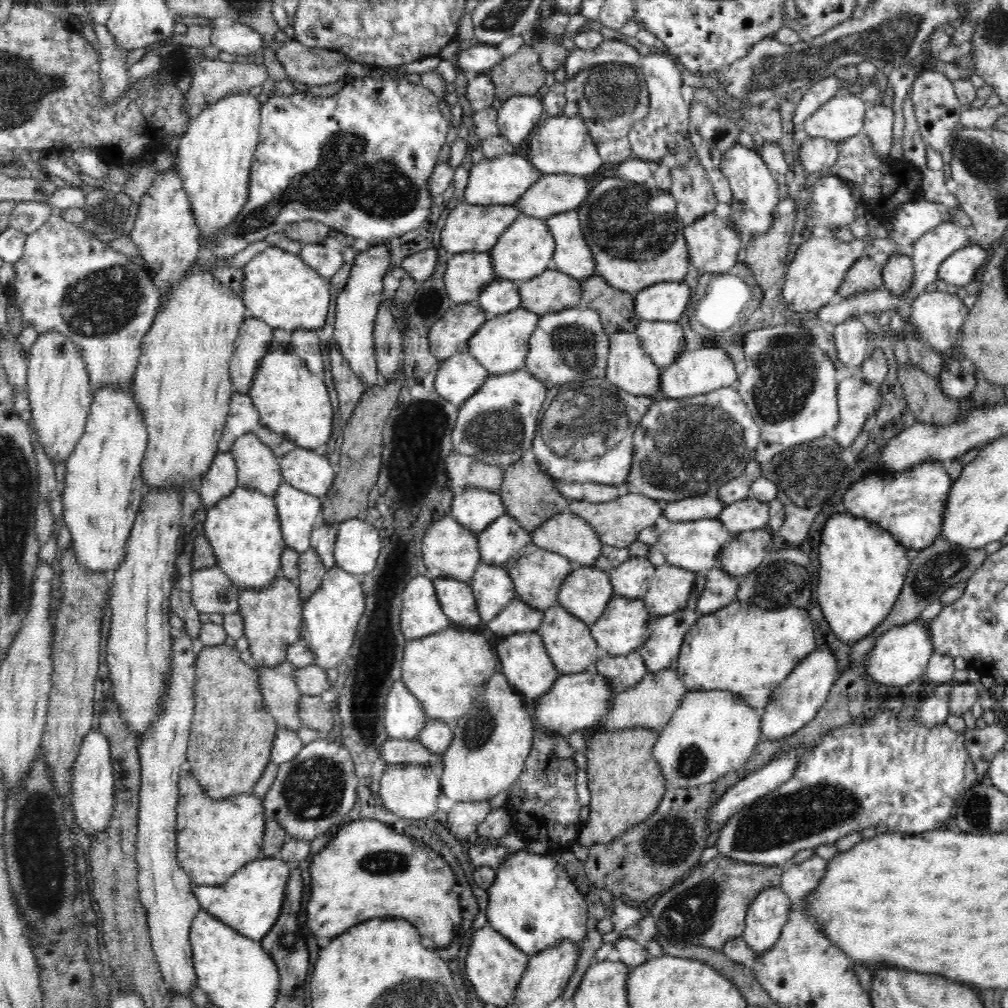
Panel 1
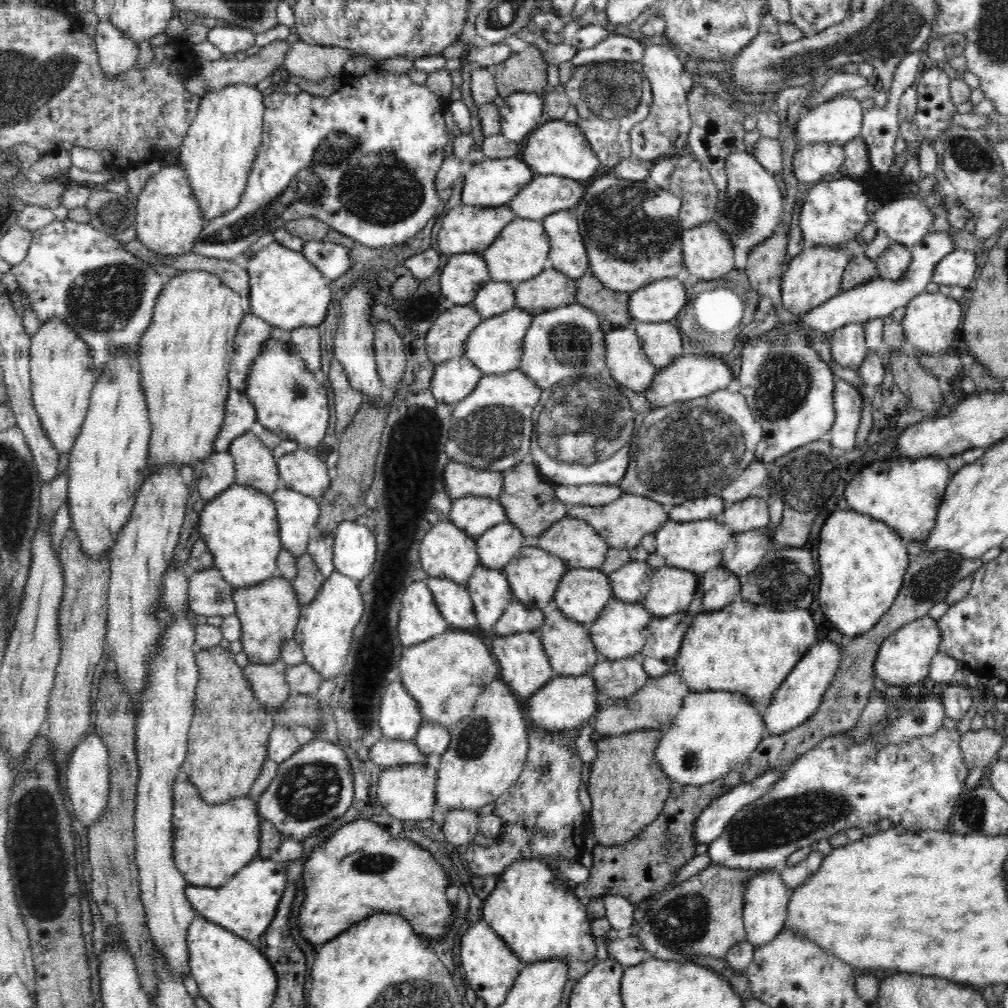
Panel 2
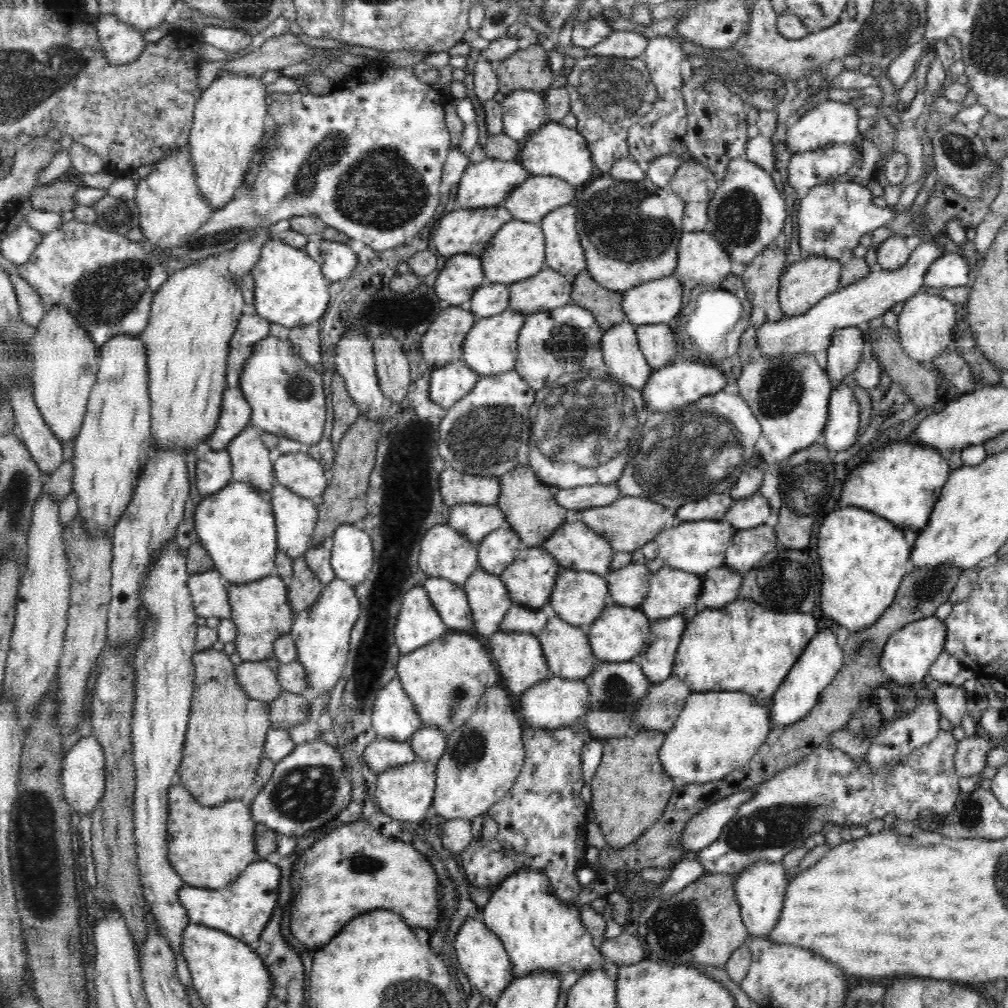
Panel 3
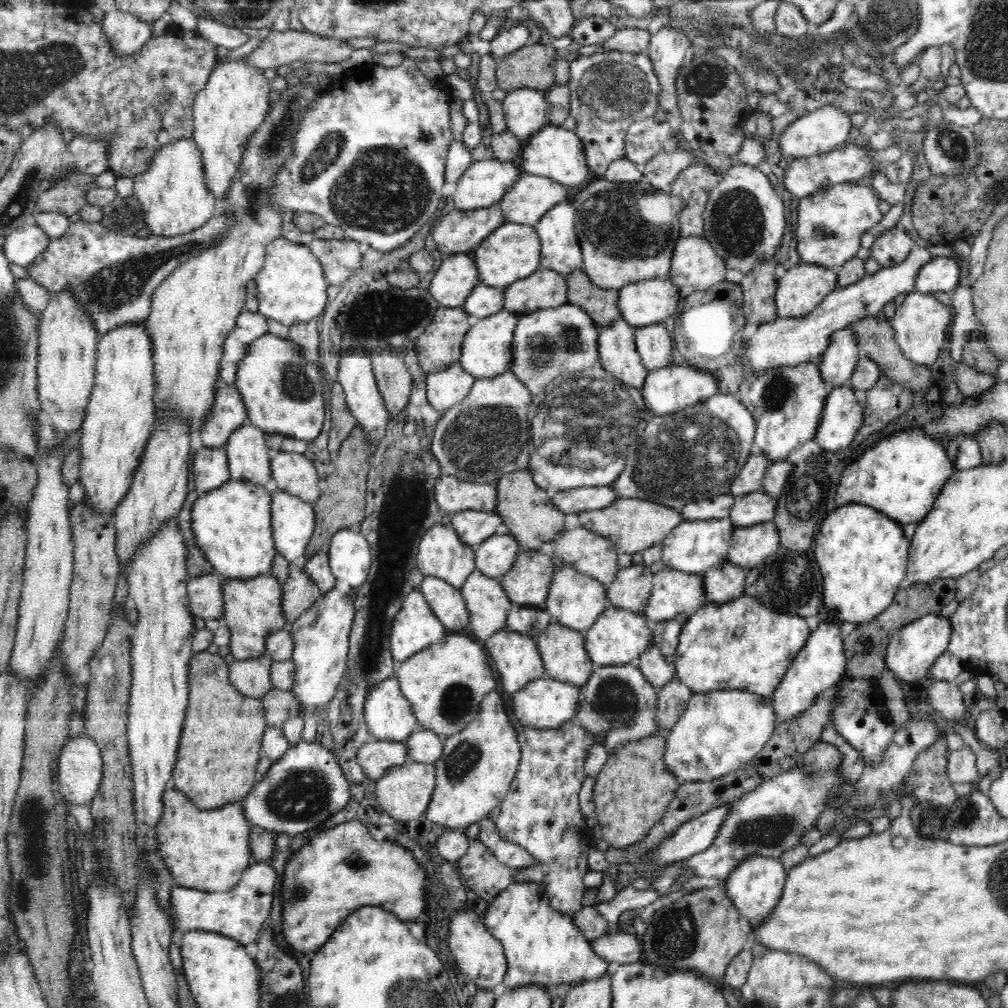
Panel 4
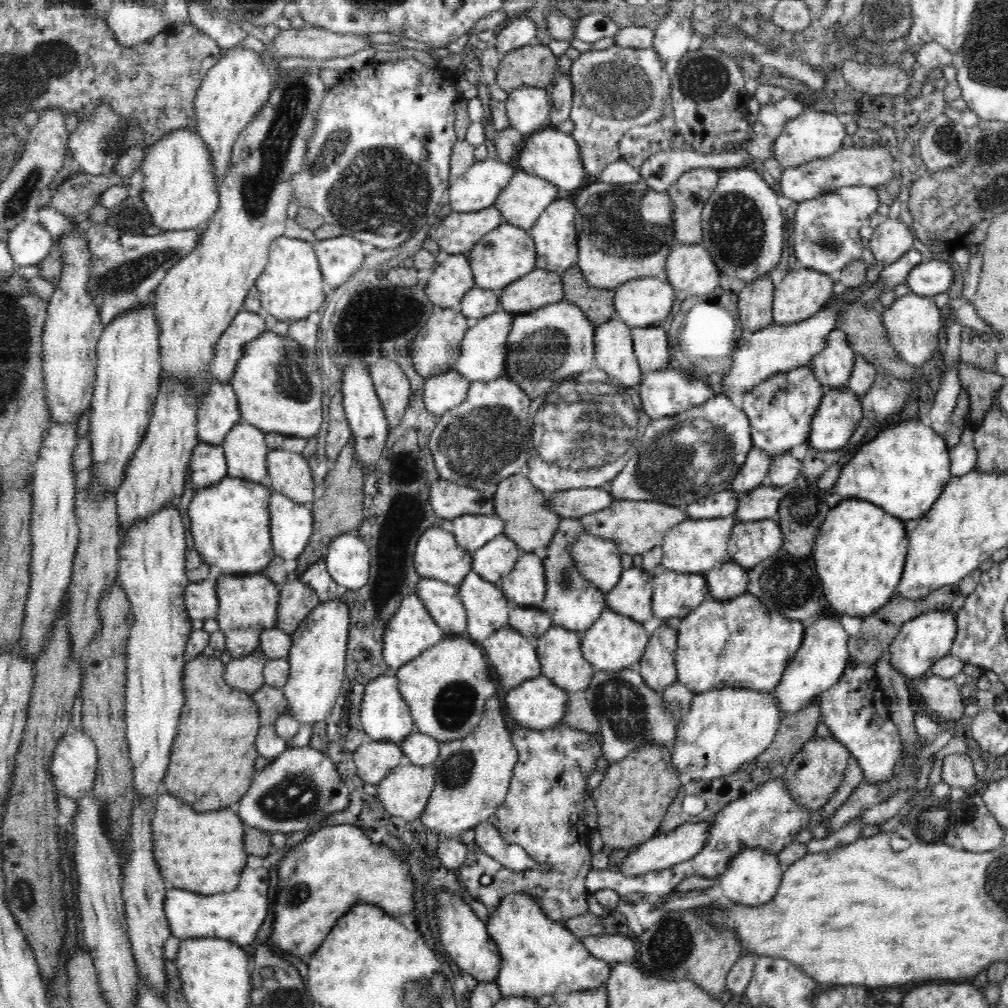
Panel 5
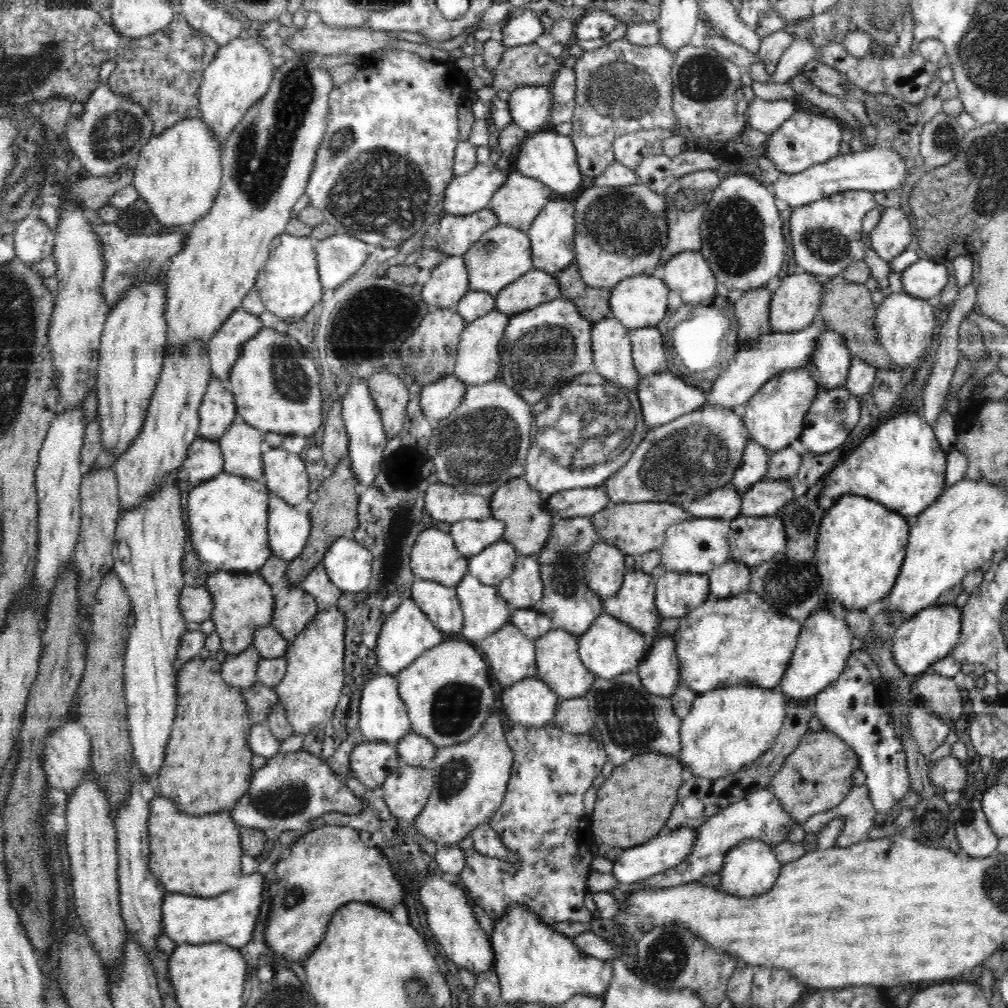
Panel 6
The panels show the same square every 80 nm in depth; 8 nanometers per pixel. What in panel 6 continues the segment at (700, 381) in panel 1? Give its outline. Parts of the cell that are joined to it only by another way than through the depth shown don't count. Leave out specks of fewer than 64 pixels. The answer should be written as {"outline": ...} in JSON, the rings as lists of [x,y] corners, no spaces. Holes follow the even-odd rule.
{"outline":[[[670,372],[642,377],[636,390],[638,401],[640,401],[642,408],[644,425],[646,425],[648,430],[656,429],[658,426],[663,426],[668,422],[673,422],[674,418],[678,418],[682,414],[694,412],[694,410],[705,406],[708,400],[708,396],[704,390],[699,388],[696,383],[690,384],[686,380],[685,373],[684,378],[678,378],[678,376],[670,374]]]}

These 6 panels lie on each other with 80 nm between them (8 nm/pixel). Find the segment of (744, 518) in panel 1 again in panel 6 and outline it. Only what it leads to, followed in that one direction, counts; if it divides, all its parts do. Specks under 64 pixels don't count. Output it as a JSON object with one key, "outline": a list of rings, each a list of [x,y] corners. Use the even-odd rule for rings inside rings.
{"outline":[[[762,479],[741,496],[741,514],[744,516],[774,516],[795,499],[791,479]]]}

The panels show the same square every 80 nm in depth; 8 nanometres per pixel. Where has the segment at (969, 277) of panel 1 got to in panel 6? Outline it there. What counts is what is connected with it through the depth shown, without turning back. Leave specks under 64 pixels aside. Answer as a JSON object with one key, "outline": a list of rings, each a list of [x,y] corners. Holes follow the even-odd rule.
{"outline":[[[918,259],[901,272],[903,292],[922,299],[942,292],[947,280],[948,269],[926,259]]]}

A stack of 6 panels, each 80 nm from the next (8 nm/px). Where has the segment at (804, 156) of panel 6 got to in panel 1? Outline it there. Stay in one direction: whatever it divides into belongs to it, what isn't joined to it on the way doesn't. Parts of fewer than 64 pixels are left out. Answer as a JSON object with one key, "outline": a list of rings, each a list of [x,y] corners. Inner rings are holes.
{"outline":[[[851,91],[844,96],[836,95],[825,102],[812,116],[809,116],[802,124],[808,138],[824,138],[831,141],[843,141],[862,132],[863,120],[869,104],[860,99],[856,91]]]}

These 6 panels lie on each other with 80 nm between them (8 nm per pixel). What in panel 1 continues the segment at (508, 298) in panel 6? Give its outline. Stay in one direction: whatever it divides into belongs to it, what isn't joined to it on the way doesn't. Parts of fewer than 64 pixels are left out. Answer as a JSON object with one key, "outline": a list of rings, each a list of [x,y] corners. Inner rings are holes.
{"outline":[[[550,267],[519,286],[521,307],[538,315],[576,307],[582,289],[578,279]]]}

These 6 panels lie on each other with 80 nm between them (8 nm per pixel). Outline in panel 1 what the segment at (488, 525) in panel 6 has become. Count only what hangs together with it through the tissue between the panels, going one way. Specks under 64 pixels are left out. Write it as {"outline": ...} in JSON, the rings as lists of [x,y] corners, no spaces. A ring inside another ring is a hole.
{"outline":[[[468,486],[455,496],[450,516],[472,532],[479,533],[506,512],[499,492]]]}

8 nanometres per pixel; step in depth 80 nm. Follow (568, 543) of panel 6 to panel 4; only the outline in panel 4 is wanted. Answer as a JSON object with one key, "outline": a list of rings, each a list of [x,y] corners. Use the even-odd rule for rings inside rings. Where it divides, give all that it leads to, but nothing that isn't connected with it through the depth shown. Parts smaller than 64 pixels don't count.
{"outline":[[[554,560],[552,582],[541,608],[547,610],[556,622],[585,632],[608,607],[607,590],[601,582],[593,583],[590,576],[579,573],[566,563]]]}

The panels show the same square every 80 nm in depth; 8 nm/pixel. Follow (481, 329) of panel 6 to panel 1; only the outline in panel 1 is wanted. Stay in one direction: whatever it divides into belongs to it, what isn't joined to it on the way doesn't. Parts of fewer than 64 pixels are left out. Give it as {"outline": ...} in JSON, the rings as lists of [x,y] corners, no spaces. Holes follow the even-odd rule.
{"outline":[[[522,307],[499,314],[484,322],[472,335],[467,342],[468,351],[490,376],[525,369],[529,338],[538,321],[538,314]]]}

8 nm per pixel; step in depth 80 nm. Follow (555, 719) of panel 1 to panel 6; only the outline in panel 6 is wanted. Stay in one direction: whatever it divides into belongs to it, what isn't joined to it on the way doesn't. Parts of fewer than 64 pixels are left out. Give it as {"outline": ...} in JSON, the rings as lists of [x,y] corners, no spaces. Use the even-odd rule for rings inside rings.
{"outline":[[[535,677],[508,685],[500,696],[504,714],[516,725],[529,727],[549,726],[557,702],[557,694]]]}

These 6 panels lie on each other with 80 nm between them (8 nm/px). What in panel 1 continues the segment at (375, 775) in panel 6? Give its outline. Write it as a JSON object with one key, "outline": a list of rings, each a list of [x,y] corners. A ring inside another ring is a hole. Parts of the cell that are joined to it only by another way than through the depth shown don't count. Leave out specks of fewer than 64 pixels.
{"outline":[[[388,738],[380,749],[380,756],[389,765],[421,764],[440,765],[441,755],[434,754],[426,746],[422,746],[418,739]]]}

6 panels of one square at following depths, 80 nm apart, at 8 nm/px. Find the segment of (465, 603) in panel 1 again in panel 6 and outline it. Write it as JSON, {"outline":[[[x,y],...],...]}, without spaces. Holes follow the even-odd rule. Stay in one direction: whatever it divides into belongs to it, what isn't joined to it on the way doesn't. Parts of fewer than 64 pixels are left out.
{"outline":[[[416,578],[411,591],[411,599],[438,630],[446,634],[461,632],[463,612],[455,587]]]}

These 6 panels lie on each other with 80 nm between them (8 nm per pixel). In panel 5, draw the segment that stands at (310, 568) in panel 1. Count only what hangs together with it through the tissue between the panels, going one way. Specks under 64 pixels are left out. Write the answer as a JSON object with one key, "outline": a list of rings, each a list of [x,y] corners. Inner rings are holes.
{"outline":[[[296,571],[290,573],[287,576],[286,582],[280,586],[276,628],[283,630],[286,634],[294,634],[296,628],[304,622],[304,618],[306,618],[319,603],[316,591],[306,586]]]}

